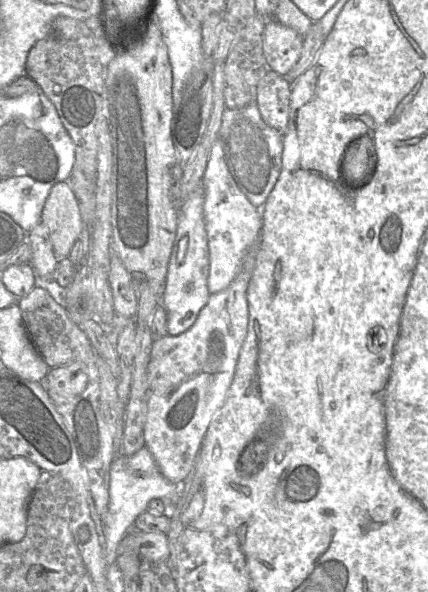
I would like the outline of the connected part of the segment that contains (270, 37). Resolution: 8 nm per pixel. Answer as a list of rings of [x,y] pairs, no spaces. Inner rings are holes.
[[[267,19],[263,33],[263,52],[269,69],[286,76],[298,62],[304,37],[277,21]]]

